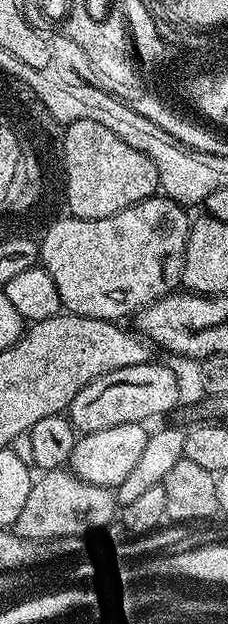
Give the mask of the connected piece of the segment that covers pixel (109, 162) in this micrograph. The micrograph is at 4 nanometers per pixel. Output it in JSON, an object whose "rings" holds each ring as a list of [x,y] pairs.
{"rings":[[[79,120],[64,128],[65,168],[67,176],[66,208],[83,220],[118,214],[146,198],[157,195],[160,183],[154,162],[134,146],[126,146],[118,134],[98,126],[98,122]]]}

